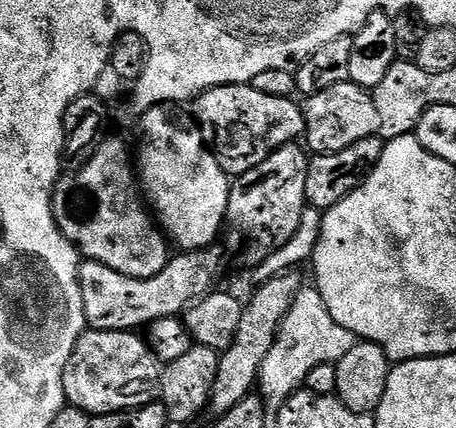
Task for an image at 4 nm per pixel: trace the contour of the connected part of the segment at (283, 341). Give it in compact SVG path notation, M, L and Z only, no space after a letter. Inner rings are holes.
M314 287L300 288L291 309L283 317L277 339L273 343L273 351L265 355L265 363L259 372L257 382L258 392L261 394L266 408L278 411L294 393L298 393L306 382L309 371L313 367L334 365L357 344L353 331L343 329L333 315L329 315L329 307L325 307L325 299Z

